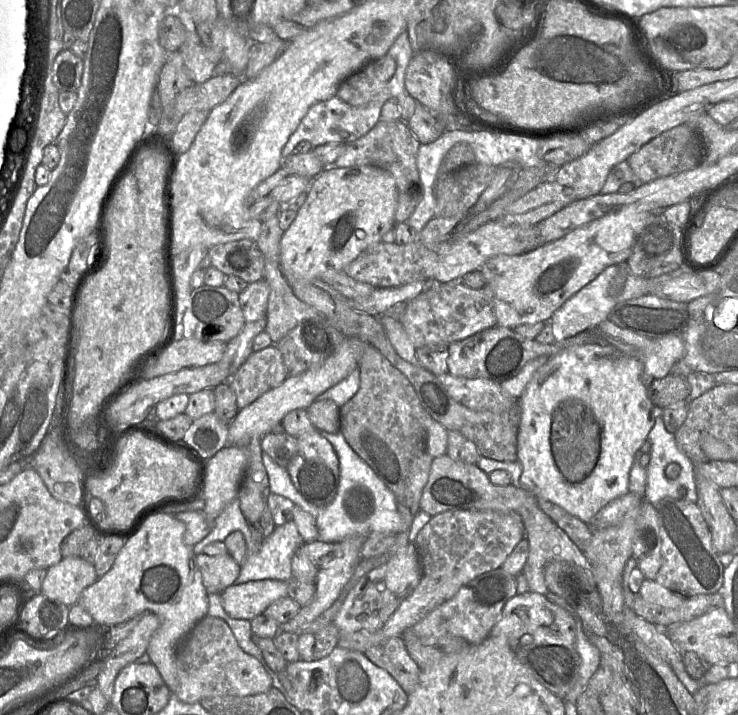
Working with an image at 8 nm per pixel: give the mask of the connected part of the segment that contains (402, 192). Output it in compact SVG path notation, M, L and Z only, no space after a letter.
M380 120L364 136L345 143L345 149L336 159L336 168L347 168L361 165L371 165L389 171L396 180L398 205L395 212L395 222L406 222L414 212L423 197L423 185L417 168L417 153L420 142L402 120L385 122Z

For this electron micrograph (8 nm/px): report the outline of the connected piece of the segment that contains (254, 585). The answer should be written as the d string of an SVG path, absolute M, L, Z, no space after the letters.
M263 579L232 584L220 593L225 612L234 619L252 620L268 606L288 596L287 582Z

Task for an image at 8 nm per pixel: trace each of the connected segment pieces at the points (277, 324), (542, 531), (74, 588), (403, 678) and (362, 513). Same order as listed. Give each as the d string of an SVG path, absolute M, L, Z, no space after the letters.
M265 259L263 279L269 286L265 331L273 343L278 343L299 323L324 317L314 307L294 295L276 260Z
M535 496L531 505L521 505L518 509L524 529L525 537L529 542L529 553L524 564L522 573L525 576L530 592L535 592L543 596L547 593L544 581L545 566L552 561L566 561L573 563L586 570L588 577L592 577L589 570L589 563L583 553L568 537L568 535L557 526L538 506Z
M80 556L64 557L47 569L41 594L71 607L78 603L83 590L97 579L94 564Z
M401 636L371 647L364 654L375 665L389 672L407 694L417 687L421 669L409 655Z
M319 430L321 436L332 445L338 456L340 481L333 502L319 508L309 503L295 488L287 469L278 465L266 452L262 451L262 462L266 469L270 492L282 495L311 514L318 528L318 540L323 542L341 542L349 537L367 537L373 532L398 534L402 532L403 518L397 508L394 493L377 476L372 468L351 448L343 433Z

